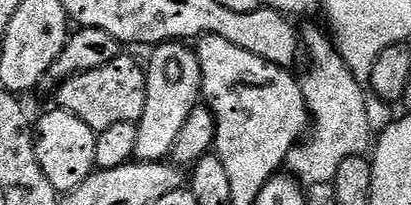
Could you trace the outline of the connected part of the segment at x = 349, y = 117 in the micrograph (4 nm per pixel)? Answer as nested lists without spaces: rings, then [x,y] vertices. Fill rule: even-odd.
[[[307,21],[299,31],[299,41],[302,48],[307,51],[309,61],[309,74],[302,76],[301,90],[303,91],[304,101],[307,103],[311,118],[310,135],[301,143],[293,145],[291,151],[285,157],[286,170],[304,186],[314,185],[315,183],[333,182],[335,175],[338,174],[339,164],[349,158],[364,156],[372,146],[373,132],[369,125],[365,108],[366,90],[354,73],[347,67],[341,53],[338,52],[336,44],[332,38],[317,25],[315,21]]]

